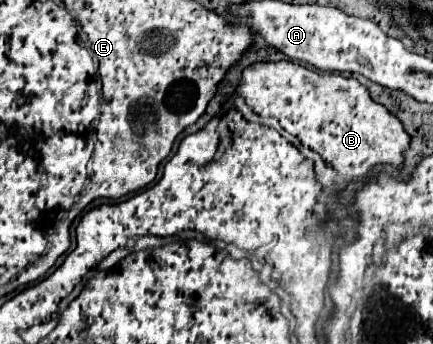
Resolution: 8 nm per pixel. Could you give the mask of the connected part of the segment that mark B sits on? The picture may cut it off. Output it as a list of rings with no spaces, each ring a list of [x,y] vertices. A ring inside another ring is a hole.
[[[259,62],[243,70],[241,86],[237,88],[245,104],[259,118],[273,118],[287,134],[295,136],[301,146],[307,146],[313,152],[325,152],[325,164],[341,170],[343,174],[353,174],[353,178],[363,178],[377,164],[403,166],[403,152],[409,148],[409,134],[403,130],[403,124],[385,112],[381,104],[373,102],[369,92],[353,78],[343,78],[335,74],[317,74],[295,62]]]

